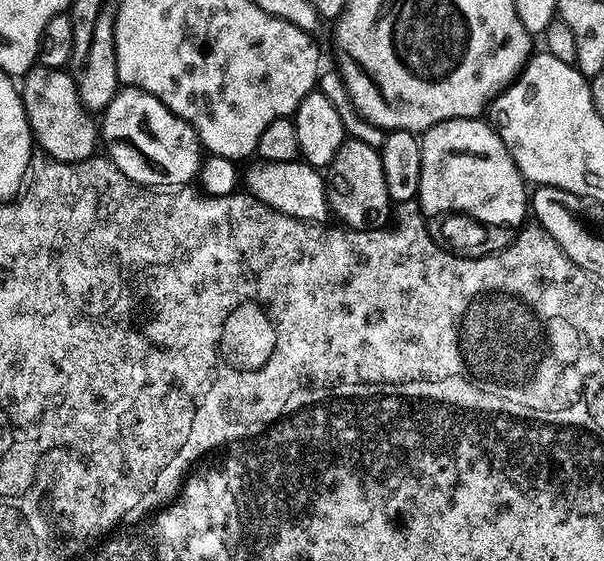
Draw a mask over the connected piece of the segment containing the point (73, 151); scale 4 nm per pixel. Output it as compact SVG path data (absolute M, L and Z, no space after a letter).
M37 63L23 74L18 88L33 142L47 156L54 161L84 161L97 152L98 125L81 104L71 72Z

